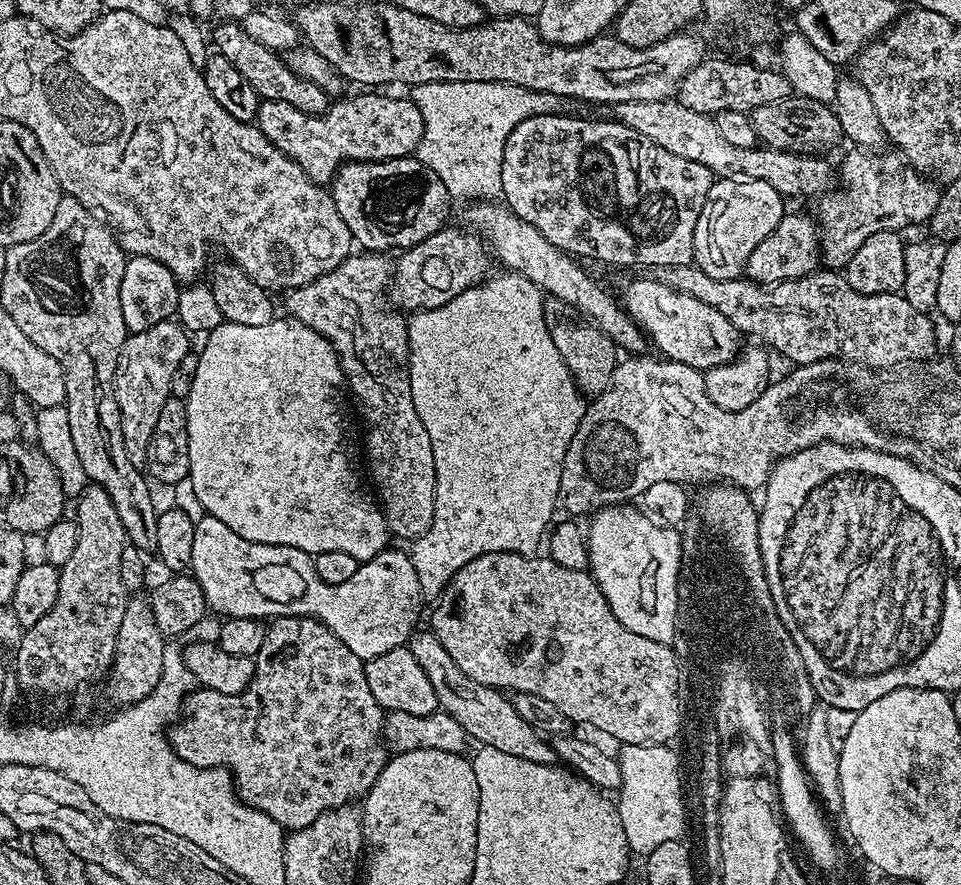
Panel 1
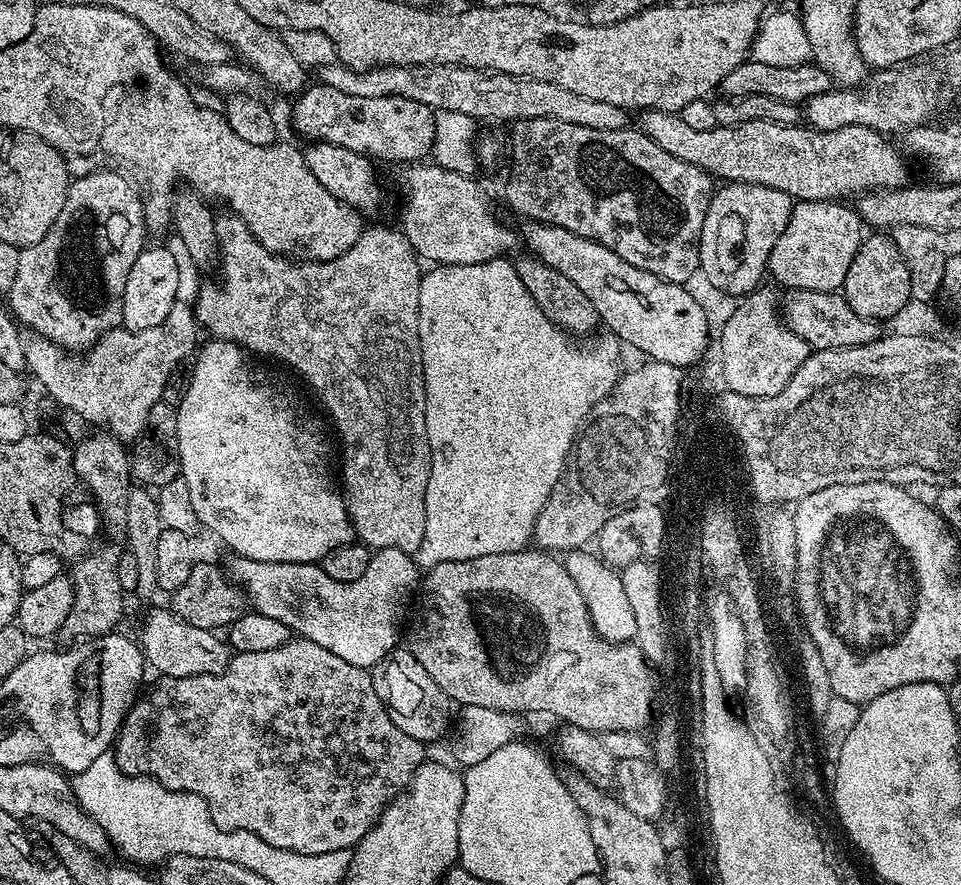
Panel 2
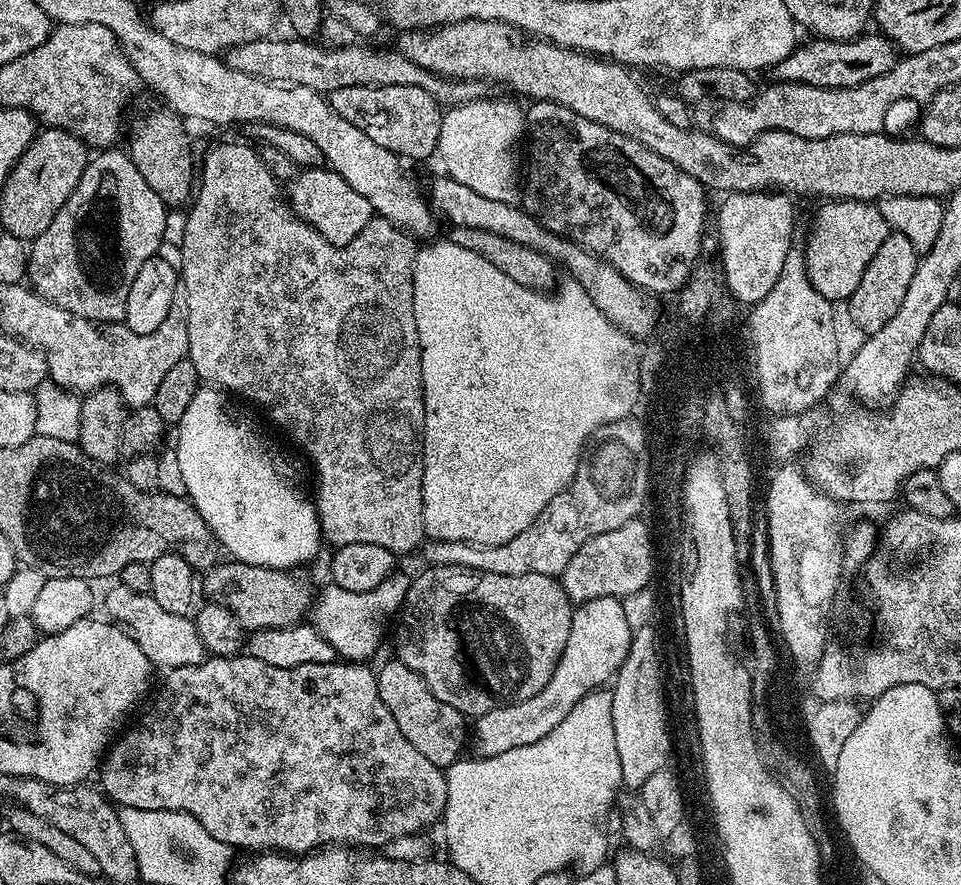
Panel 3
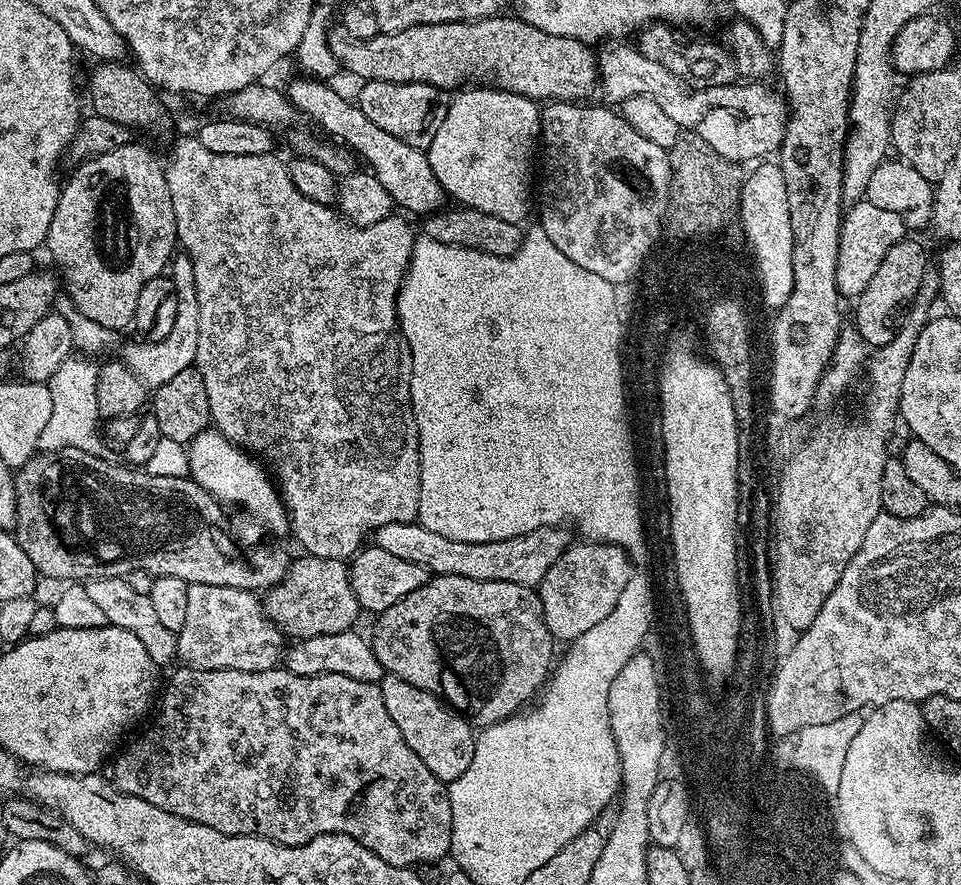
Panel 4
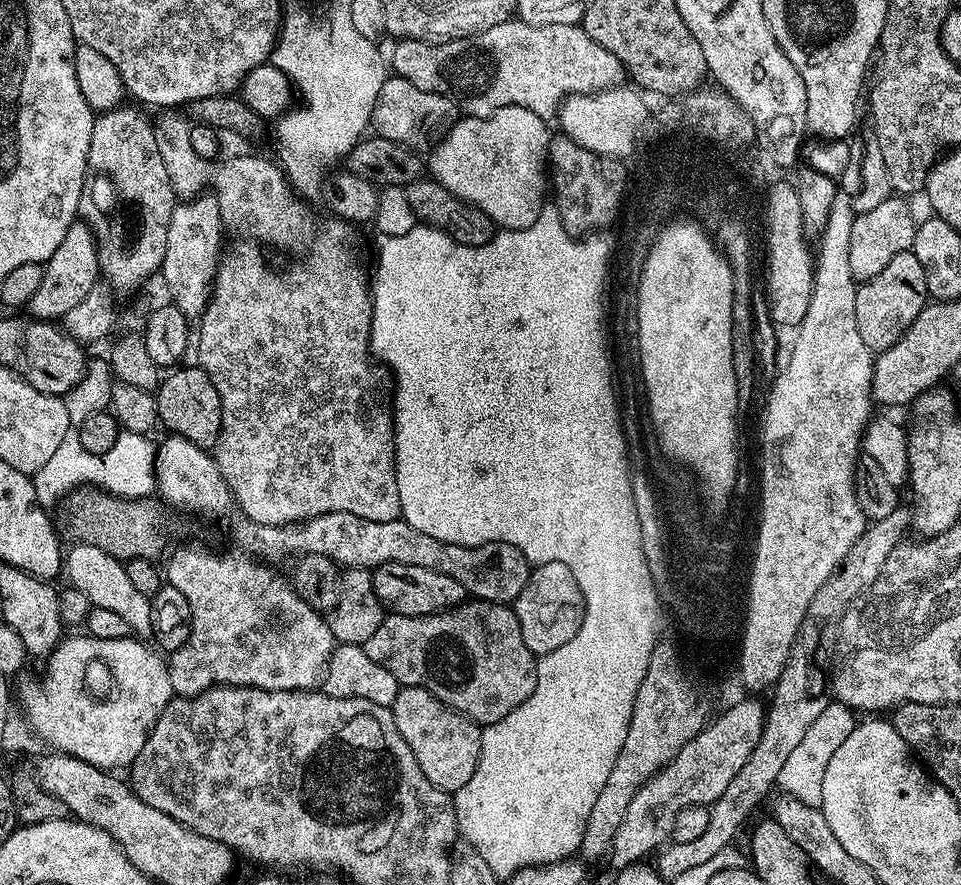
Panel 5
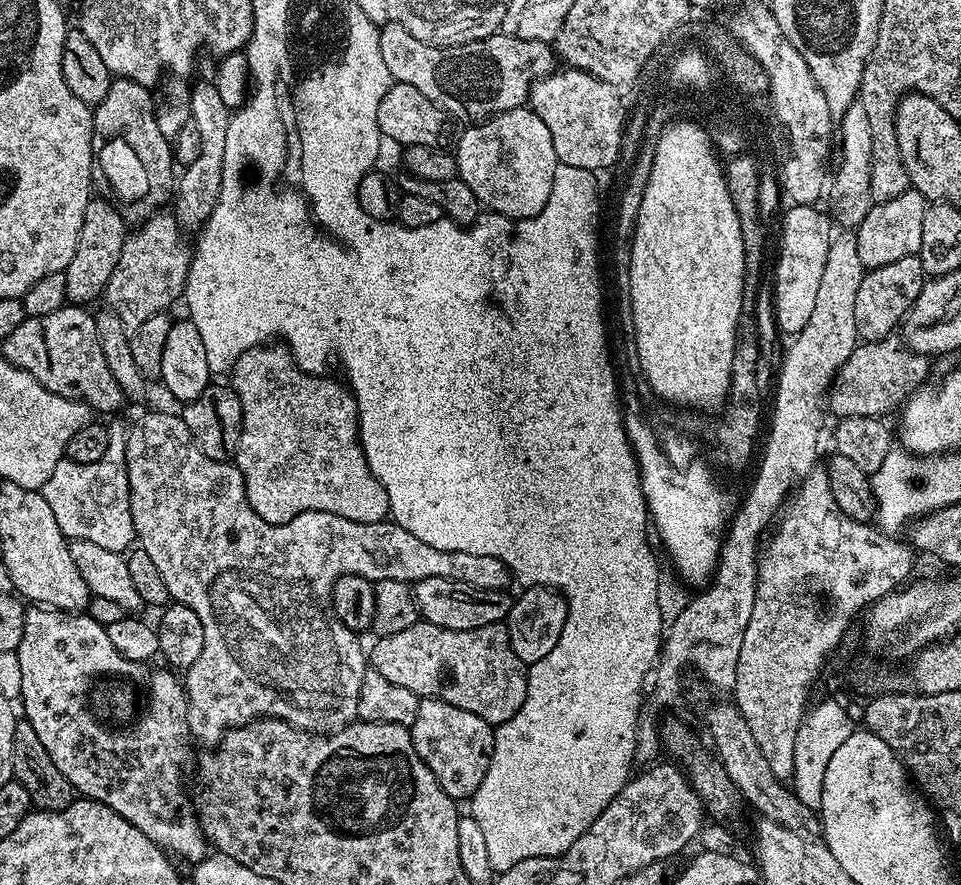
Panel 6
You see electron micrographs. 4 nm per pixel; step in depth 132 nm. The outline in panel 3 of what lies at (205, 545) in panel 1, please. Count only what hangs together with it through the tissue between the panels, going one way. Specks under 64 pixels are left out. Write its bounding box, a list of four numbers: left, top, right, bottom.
[311,572,411,663]

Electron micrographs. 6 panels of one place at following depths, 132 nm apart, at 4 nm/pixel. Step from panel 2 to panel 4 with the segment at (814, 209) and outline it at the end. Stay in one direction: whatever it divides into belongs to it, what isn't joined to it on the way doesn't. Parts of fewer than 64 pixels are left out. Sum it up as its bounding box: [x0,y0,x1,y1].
[836,199,906,298]

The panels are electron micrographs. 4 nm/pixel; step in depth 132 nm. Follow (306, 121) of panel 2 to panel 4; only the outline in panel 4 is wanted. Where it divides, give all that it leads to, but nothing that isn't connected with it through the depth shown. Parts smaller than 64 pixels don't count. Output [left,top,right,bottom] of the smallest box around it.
[359,80,450,150]

